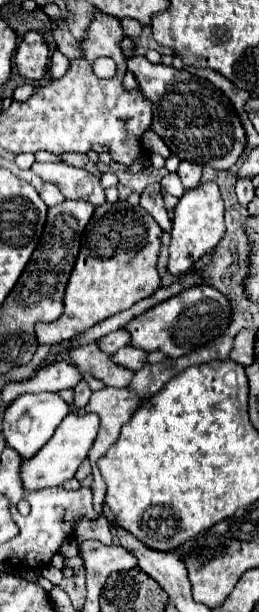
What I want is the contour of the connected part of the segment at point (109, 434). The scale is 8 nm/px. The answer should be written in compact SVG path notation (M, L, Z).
M104 388L104 390L100 390L100 392L94 392L92 398L90 398L90 402L88 402L84 408L76 410L76 414L82 414L82 416L84 416L84 414L98 414L98 416L100 416L100 432L98 432L96 440L88 452L93 477L92 492L94 492L94 510L96 510L98 516L102 516L104 480L100 478L97 461L109 450L112 444L118 440L118 434L120 434L122 424L126 424L126 422L130 420L130 416L134 414L134 410L136 410L138 406L140 406L140 402L136 402L136 394L134 394L134 392L130 392L130 390L126 390L126 388Z

